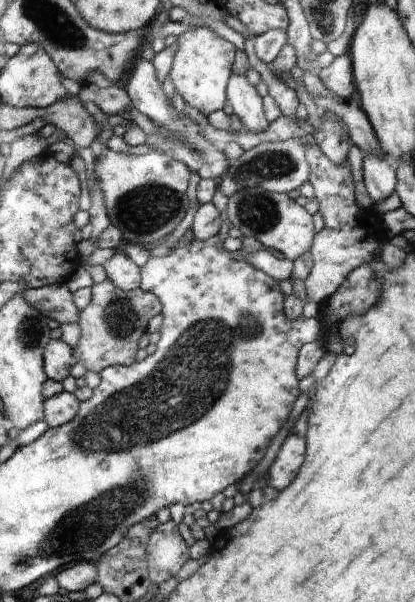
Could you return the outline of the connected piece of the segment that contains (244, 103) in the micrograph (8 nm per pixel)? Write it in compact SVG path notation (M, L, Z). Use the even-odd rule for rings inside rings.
M232 73L228 81L228 104L231 112L241 119L242 127L247 131L264 131L270 127L262 106L262 96L256 86L247 81L245 75Z

